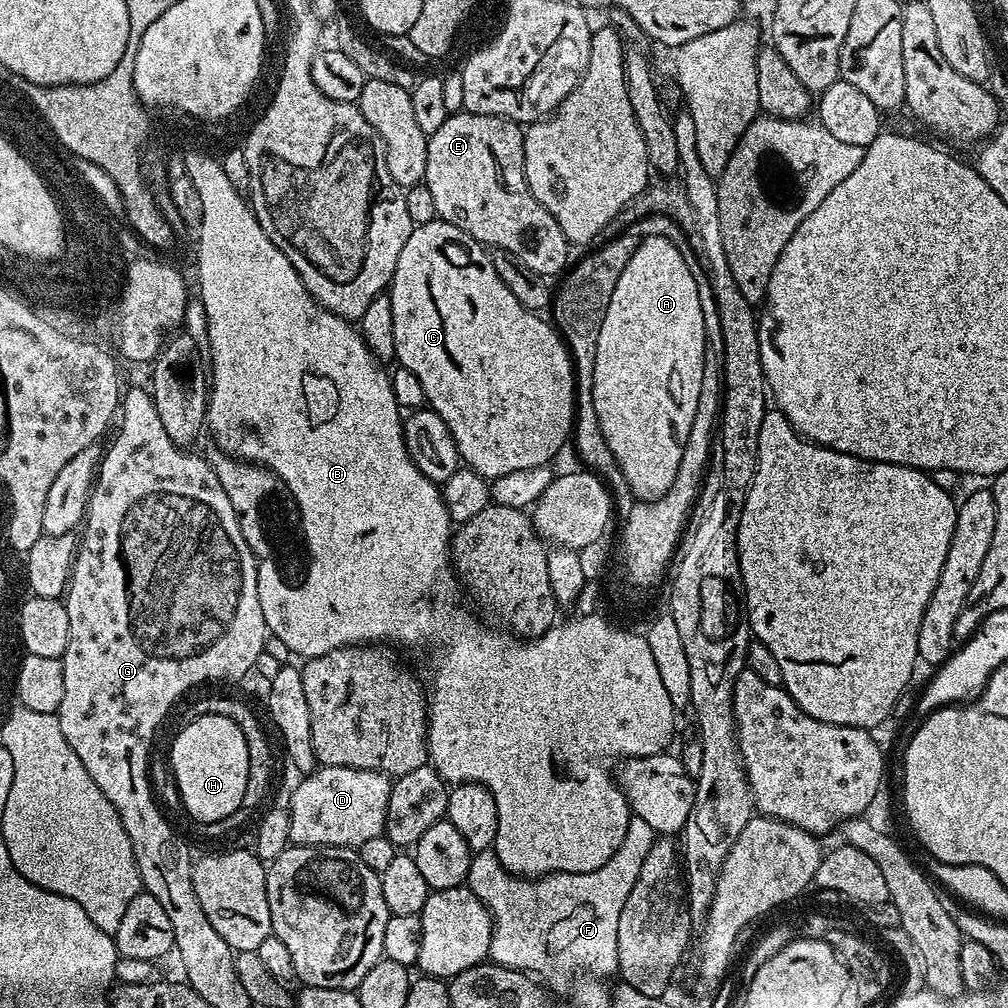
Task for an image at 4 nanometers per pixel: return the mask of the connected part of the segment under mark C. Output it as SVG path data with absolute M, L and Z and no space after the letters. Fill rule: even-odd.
M434 219L428 224L417 224L413 227L410 238L402 246L402 254L398 254L398 266L392 275L390 285L392 298L392 314L394 316L394 350L399 367L410 370L422 382L424 399L427 407L433 408L440 417L439 423L448 427L456 449L460 452L461 461L467 467L473 468L478 475L485 478L514 474L514 470L530 470L551 465L552 459L560 452L560 447L570 440L574 423L574 377L572 375L572 357L560 338L560 333L547 319L522 306L514 294L502 282L502 278L494 270L491 255L485 245L472 236L467 236L462 230L450 226L442 219Z

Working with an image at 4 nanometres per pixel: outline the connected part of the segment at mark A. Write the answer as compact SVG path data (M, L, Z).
M661 239L644 244L640 248L636 260L631 260L627 270L622 270L620 285L614 286L612 308L606 309L604 332L598 334L598 350L594 354L594 378L592 379L592 401L594 414L598 414L598 426L608 436L608 444L612 444L612 452L620 456L620 465L628 472L628 480L640 496L656 496L656 492L664 492L668 488L668 480L672 480L672 472L676 472L676 460L680 460L680 444L684 444L684 432L688 432L688 419L692 416L692 408L696 408L696 388L700 388L700 307L698 307L698 290L700 284L692 273L692 268L683 256L676 256L677 242L664 244Z

